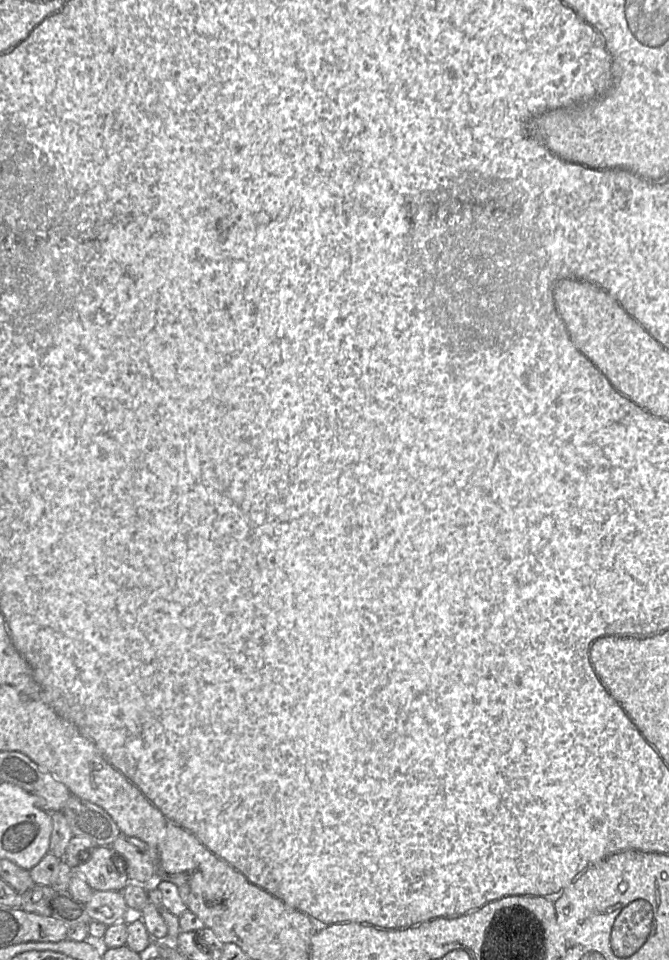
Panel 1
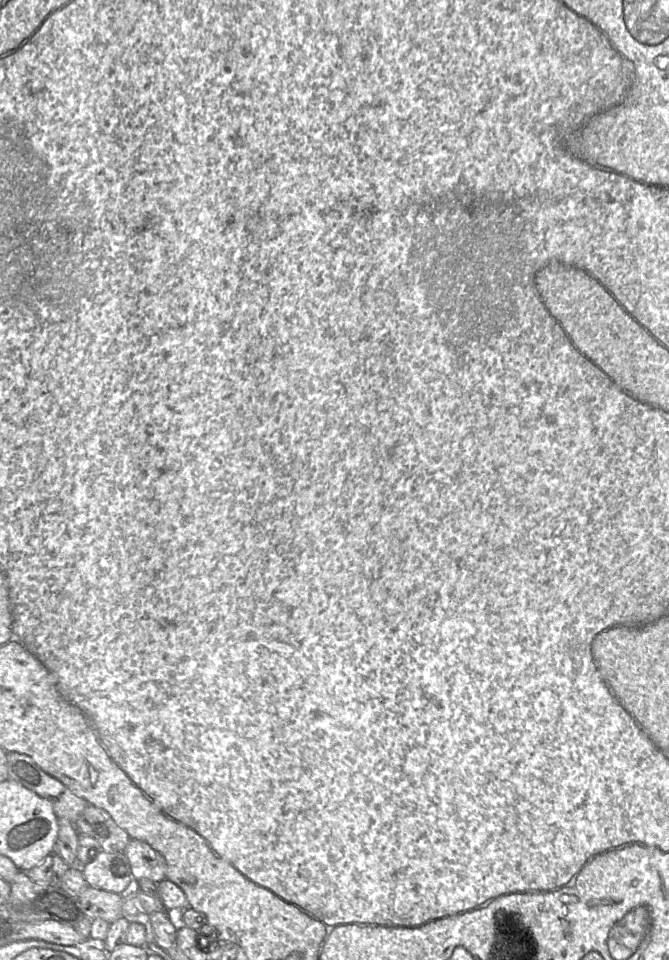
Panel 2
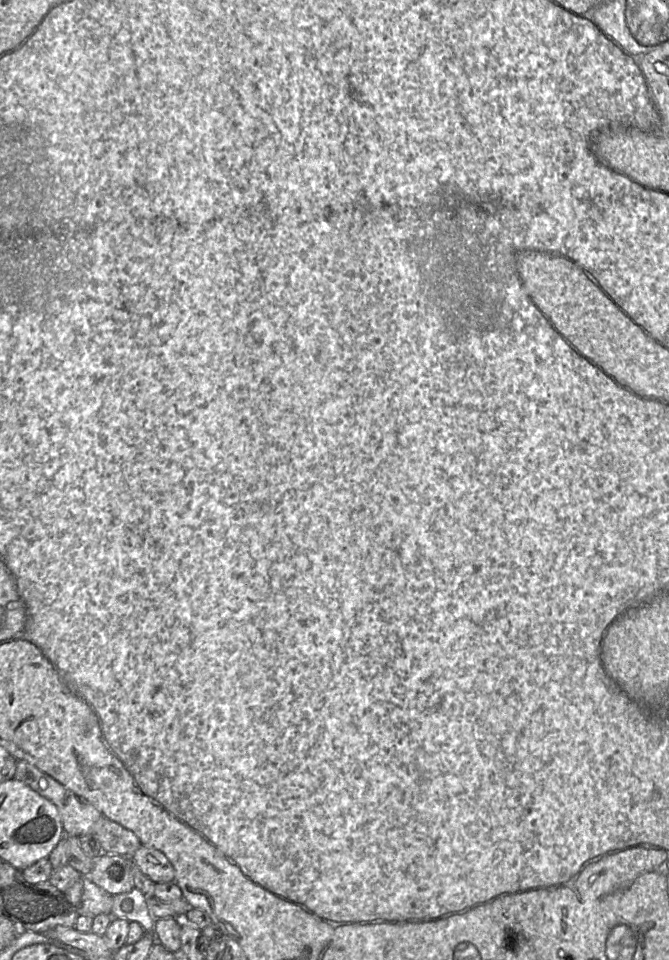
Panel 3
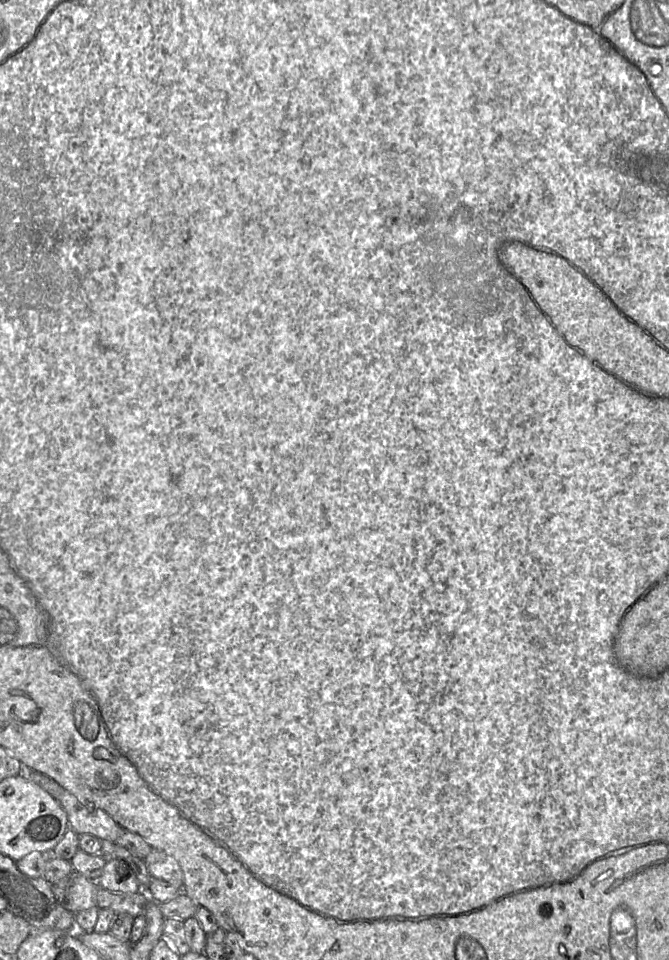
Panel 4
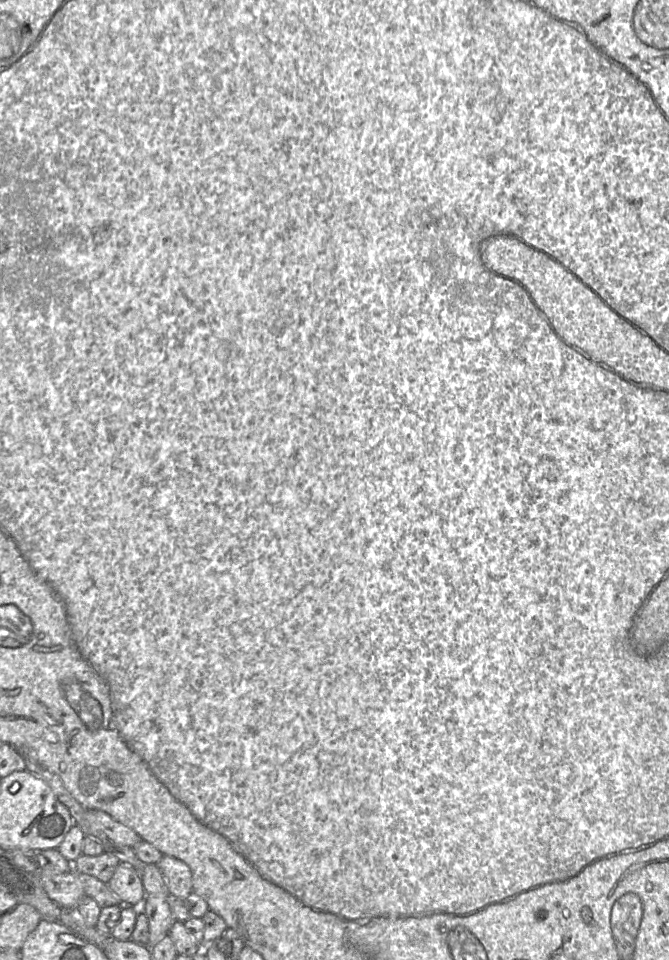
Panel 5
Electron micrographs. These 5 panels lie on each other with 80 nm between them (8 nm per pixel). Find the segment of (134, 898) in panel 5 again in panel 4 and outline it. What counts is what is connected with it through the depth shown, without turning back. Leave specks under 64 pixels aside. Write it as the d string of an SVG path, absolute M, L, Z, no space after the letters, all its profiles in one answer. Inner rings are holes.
M107 858L97 885L115 893L134 894L144 890L130 865L122 859Z

